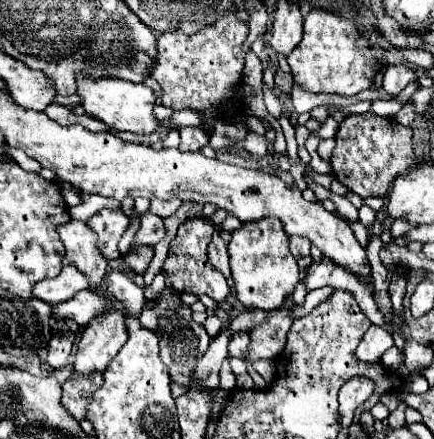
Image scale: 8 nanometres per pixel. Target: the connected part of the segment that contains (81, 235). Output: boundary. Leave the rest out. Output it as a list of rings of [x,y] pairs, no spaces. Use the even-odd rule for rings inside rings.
[[[70,220],[62,228],[58,228],[60,240],[66,248],[64,262],[78,268],[90,280],[90,290],[98,290],[108,274],[108,264],[98,256],[94,230],[90,230],[84,222]]]

